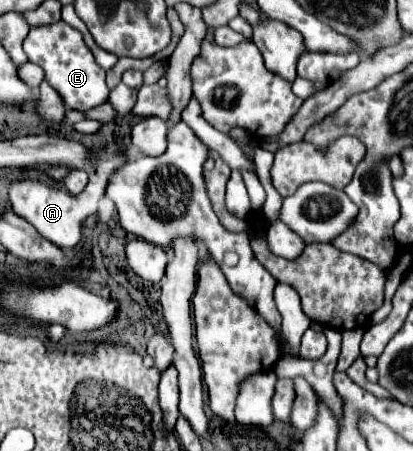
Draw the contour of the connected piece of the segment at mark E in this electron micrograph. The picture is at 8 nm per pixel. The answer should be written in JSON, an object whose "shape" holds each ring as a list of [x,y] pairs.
{"shape":[[[65,21],[31,29],[23,49],[29,61],[45,71],[45,81],[61,95],[63,105],[67,109],[89,111],[109,99],[109,89],[105,85],[105,71],[95,63],[93,53],[85,45],[81,33],[65,25]]]}

